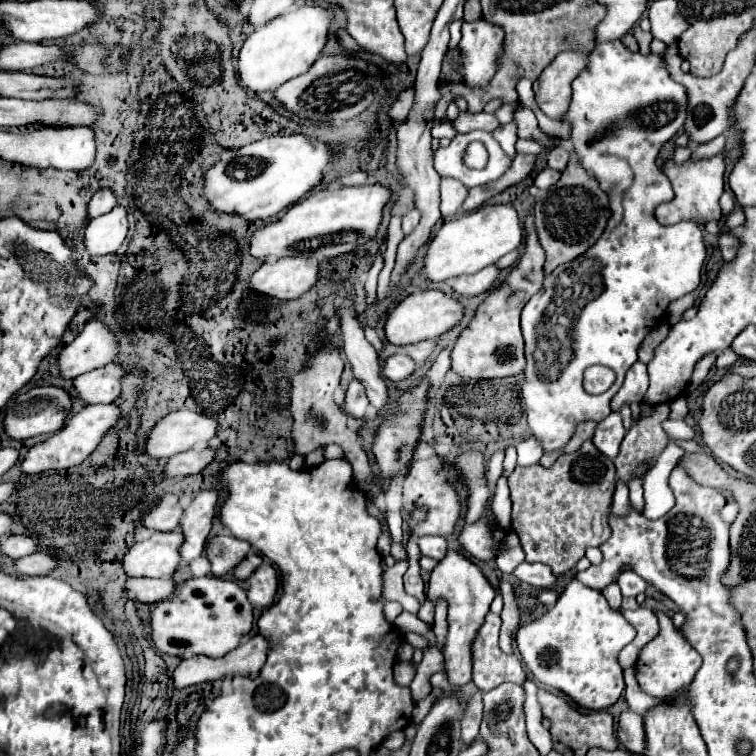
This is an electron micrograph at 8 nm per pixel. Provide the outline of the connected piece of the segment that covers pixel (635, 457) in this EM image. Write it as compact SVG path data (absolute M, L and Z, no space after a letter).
M668 403L656 405L656 413L648 419L640 419L632 425L622 439L620 453L614 459L616 475L622 483L630 483L634 477L642 477L650 467L654 467L658 455L664 451L668 437L660 423L668 417Z

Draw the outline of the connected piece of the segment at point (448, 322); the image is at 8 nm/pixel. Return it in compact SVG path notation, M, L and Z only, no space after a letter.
M420 291L402 299L388 313L386 323L384 323L384 333L392 345L410 345L424 339L440 337L442 333L452 329L460 319L462 319L462 305L454 297L442 291Z

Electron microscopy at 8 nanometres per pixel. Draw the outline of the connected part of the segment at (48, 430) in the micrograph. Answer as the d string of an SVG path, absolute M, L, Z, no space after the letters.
M34 387L30 391L22 393L14 401L14 405L6 407L4 433L16 441L26 441L26 439L38 437L38 435L52 435L64 425L70 405L72 405L72 401L66 391L62 391L58 387Z

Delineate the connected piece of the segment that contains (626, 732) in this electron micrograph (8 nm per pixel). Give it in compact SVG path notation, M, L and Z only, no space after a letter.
M622 711L618 719L618 731L616 731L620 743L632 751L642 755L644 751L644 725L642 725L642 715L632 713L632 711Z

